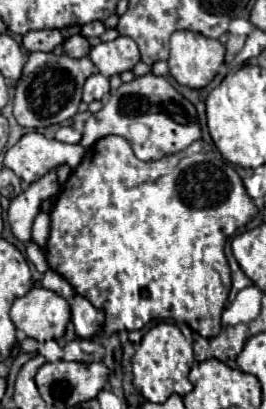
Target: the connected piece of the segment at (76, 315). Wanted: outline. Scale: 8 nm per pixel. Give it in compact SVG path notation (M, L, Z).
M75 296L71 302L71 320L77 328L77 336L79 338L89 338L93 334L101 332L103 326L103 312L95 310L93 304L89 300L85 300L83 296Z

